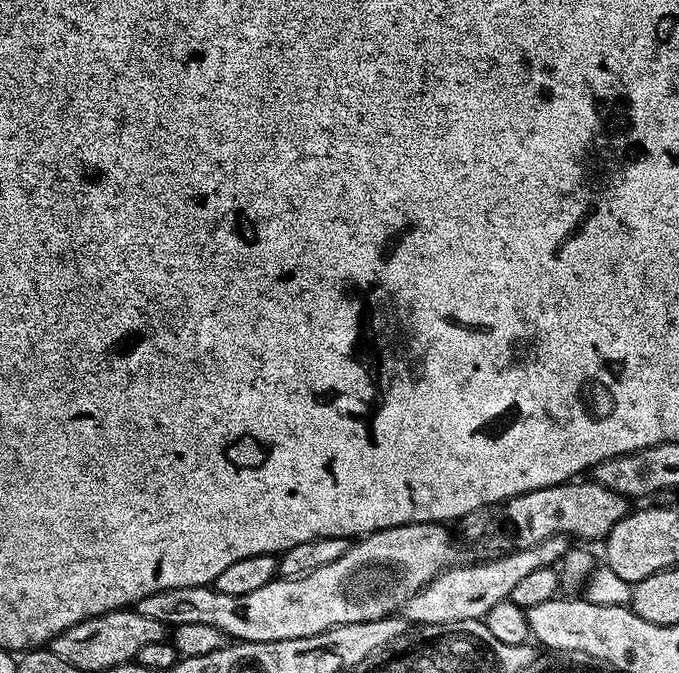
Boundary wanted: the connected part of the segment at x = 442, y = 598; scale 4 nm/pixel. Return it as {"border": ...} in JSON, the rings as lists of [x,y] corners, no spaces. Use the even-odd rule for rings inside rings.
{"border":[[[555,536],[538,542],[538,546],[533,548],[519,548],[516,552],[507,552],[504,556],[481,559],[481,564],[446,568],[404,604],[403,619],[412,626],[484,620],[488,612],[498,606],[498,602],[511,597],[514,586],[518,586],[518,582],[525,580],[533,570],[559,565],[569,547],[569,537]]]}

